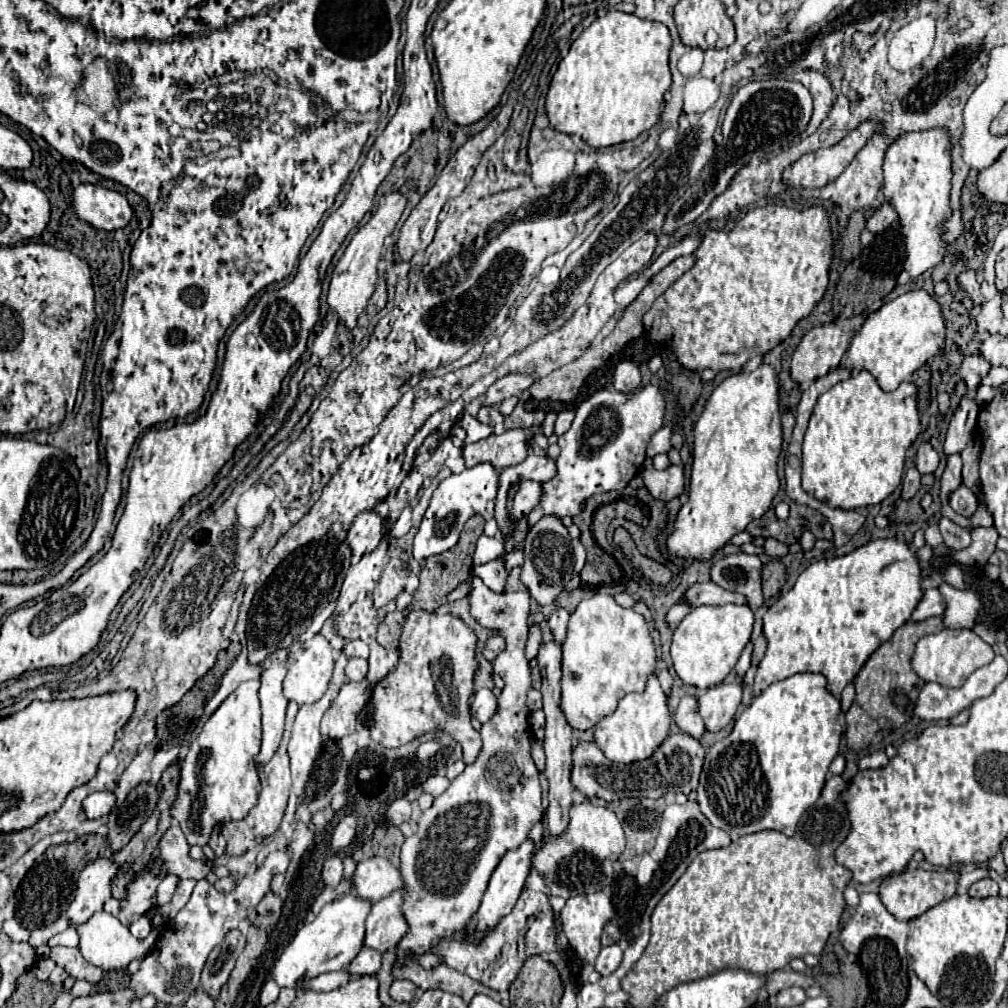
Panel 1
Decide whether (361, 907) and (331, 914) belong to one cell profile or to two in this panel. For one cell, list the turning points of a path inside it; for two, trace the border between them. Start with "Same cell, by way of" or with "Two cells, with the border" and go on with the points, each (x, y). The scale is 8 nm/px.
Same cell, by way of (346, 908)

